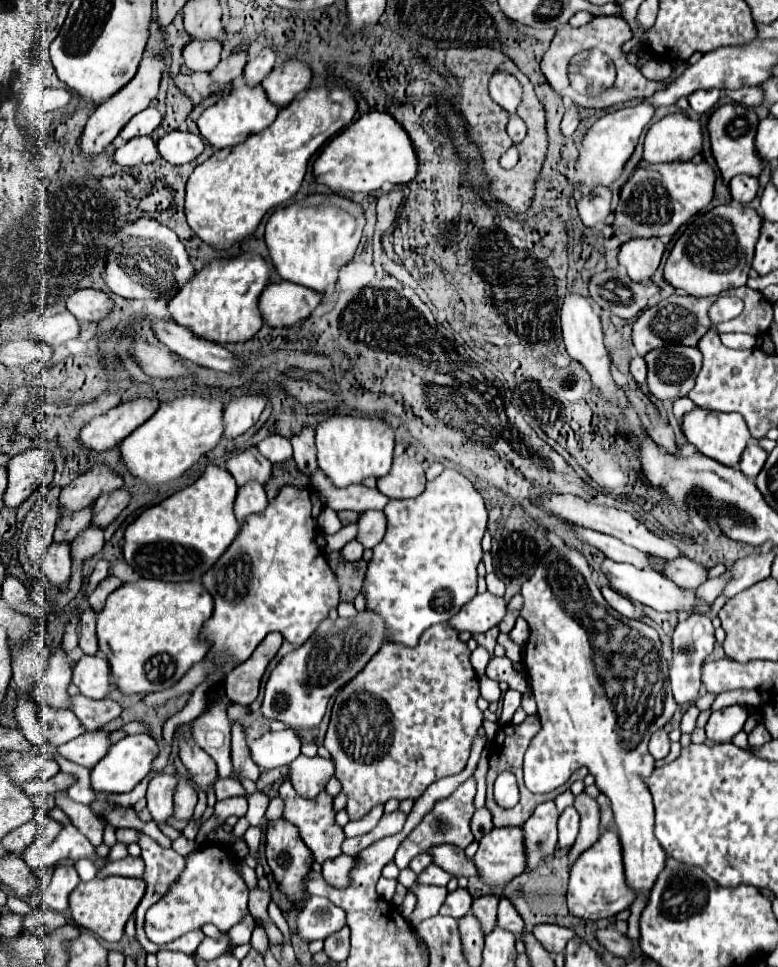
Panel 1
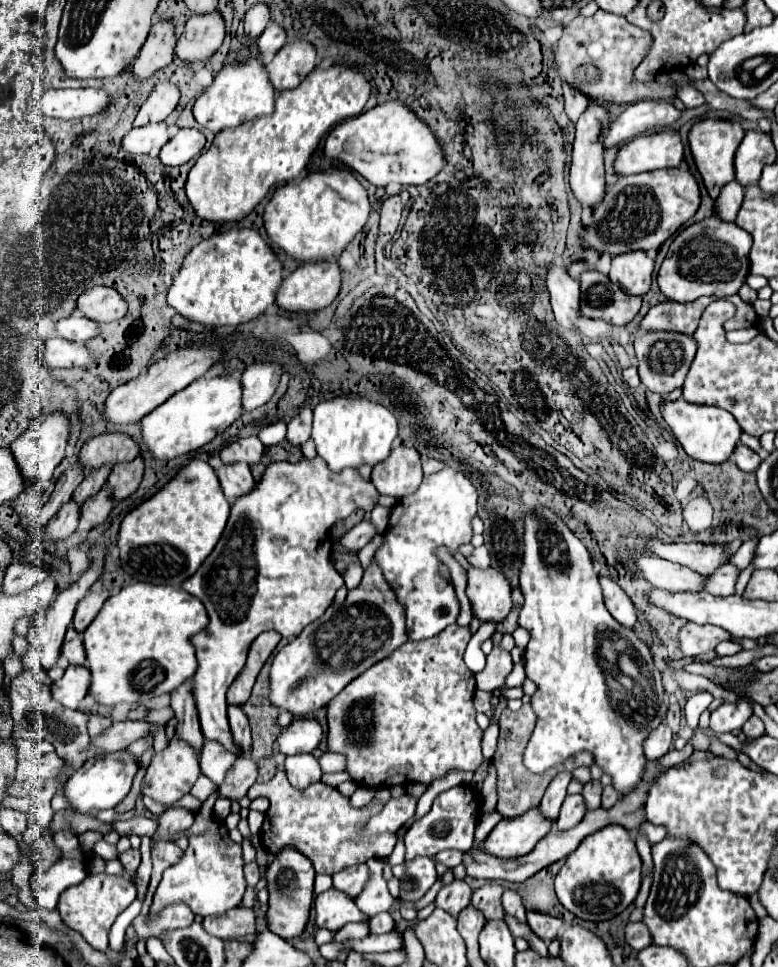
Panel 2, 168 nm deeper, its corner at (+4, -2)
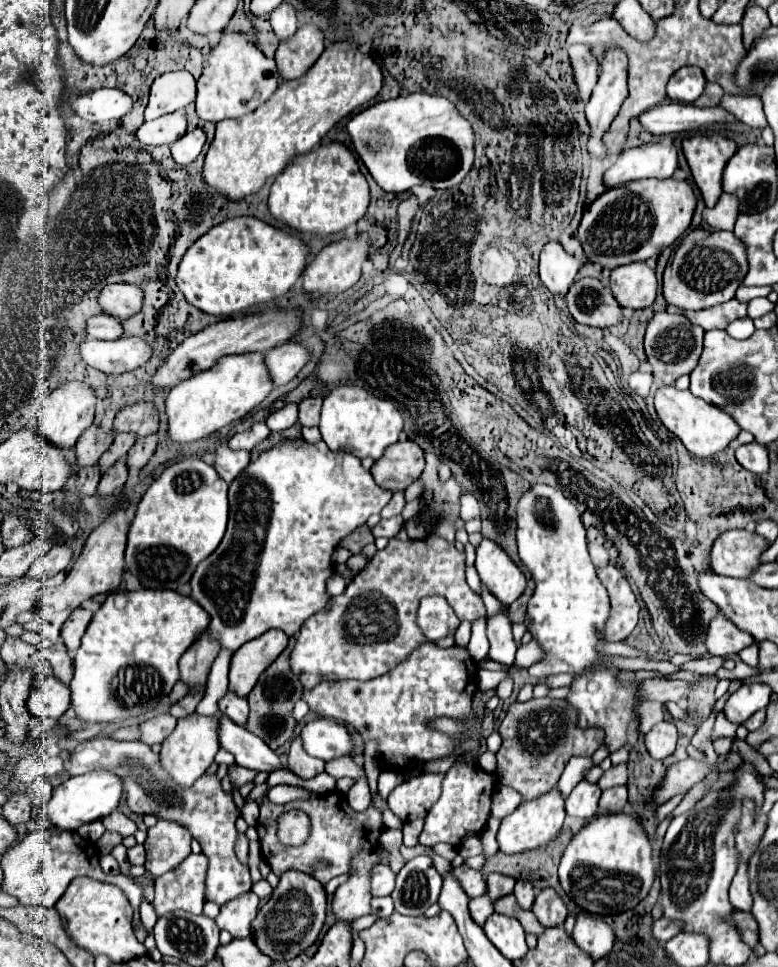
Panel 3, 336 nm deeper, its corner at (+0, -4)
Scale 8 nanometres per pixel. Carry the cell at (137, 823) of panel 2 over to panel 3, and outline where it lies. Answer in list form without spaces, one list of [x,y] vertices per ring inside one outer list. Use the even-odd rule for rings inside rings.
[[[115,810],[113,814],[109,814],[109,816],[103,820],[103,826],[105,826],[109,832],[121,834],[123,838],[125,838],[125,836],[133,836],[135,830],[137,830],[135,822],[133,822],[131,818],[127,818],[125,814],[121,814],[119,810]]]

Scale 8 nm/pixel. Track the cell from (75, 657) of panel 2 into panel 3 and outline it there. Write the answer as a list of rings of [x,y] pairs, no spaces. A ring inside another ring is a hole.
[[[59,640],[49,648],[39,648],[39,652],[43,654],[43,660],[49,662],[49,666],[53,670],[53,676],[59,678],[59,682],[69,684],[71,676],[73,676],[73,658],[67,652],[65,644]]]

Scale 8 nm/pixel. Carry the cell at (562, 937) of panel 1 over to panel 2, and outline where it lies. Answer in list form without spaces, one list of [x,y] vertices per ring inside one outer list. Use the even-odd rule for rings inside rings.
[[[527,912],[527,924],[545,942],[559,938],[559,934],[565,926],[565,922],[561,918],[553,918],[553,916],[547,916],[541,912]]]

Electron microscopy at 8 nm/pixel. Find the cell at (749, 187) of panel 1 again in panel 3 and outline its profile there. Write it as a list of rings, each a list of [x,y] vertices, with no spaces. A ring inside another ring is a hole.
[[[723,194],[717,202],[715,208],[705,208],[703,210],[703,230],[733,230],[733,224],[739,214],[739,202],[733,194]]]

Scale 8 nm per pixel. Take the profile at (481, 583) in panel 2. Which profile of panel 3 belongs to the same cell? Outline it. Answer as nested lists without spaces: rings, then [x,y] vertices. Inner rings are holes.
[[[481,540],[481,544],[477,546],[475,566],[481,576],[481,582],[497,596],[499,602],[511,604],[523,594],[527,584],[525,574],[493,540]]]

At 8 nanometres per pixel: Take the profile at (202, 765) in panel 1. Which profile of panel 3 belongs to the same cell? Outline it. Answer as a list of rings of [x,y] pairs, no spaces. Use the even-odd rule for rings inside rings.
[[[207,630],[199,634],[199,638],[195,640],[195,646],[191,646],[191,650],[187,650],[179,662],[181,680],[185,680],[189,688],[203,686],[207,682],[207,674],[217,652],[219,652],[219,646],[211,642],[211,636],[207,634]]]

